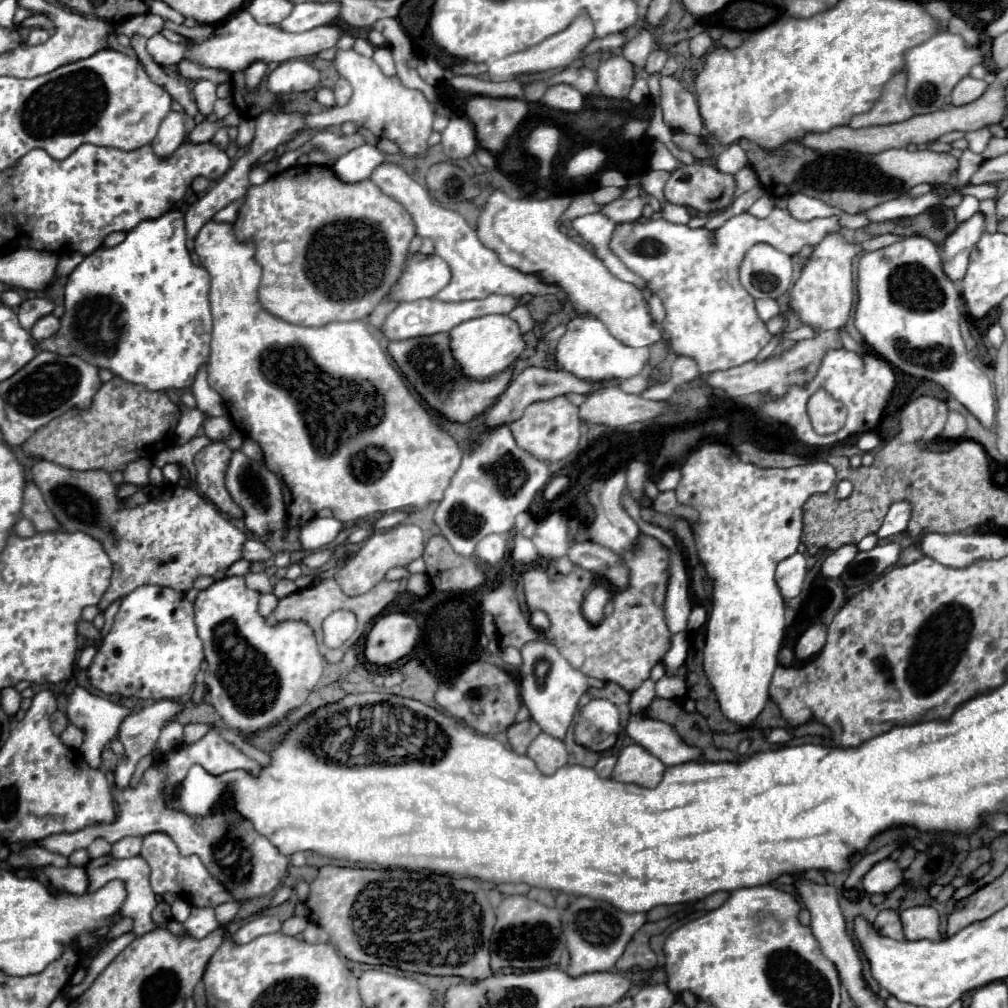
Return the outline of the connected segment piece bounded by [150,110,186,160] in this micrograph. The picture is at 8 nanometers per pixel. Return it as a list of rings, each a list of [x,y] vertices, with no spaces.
[[[172,110],[172,112],[162,120],[160,130],[158,130],[158,134],[156,134],[156,138],[154,138],[154,142],[152,142],[150,146],[152,146],[152,150],[154,150],[154,154],[156,154],[158,158],[166,160],[166,158],[170,158],[170,156],[178,150],[178,146],[184,142],[184,134],[186,134],[186,130],[184,130],[182,114]]]

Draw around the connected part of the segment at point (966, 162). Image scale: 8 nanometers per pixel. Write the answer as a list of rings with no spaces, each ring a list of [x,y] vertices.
[[[964,150],[962,158],[960,158],[960,168],[958,168],[958,184],[954,188],[954,194],[958,194],[966,184],[968,184],[968,178],[976,172],[976,168],[980,166],[984,158],[980,154],[974,154],[970,150]]]

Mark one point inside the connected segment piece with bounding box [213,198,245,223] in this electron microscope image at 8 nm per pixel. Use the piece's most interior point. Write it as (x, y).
(228, 214)

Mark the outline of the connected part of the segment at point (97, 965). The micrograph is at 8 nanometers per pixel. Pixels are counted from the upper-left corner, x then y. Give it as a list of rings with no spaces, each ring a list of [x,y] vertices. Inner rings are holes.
[[[122,934],[120,938],[114,938],[112,942],[108,942],[94,958],[92,958],[92,962],[90,962],[90,966],[88,966],[88,970],[86,970],[86,976],[84,976],[84,980],[80,982],[80,984],[76,984],[76,986],[72,986],[70,988],[70,1000],[72,998],[78,998],[82,992],[86,992],[88,988],[90,988],[90,984],[102,974],[102,970],[130,944],[134,940],[134,934]]]

